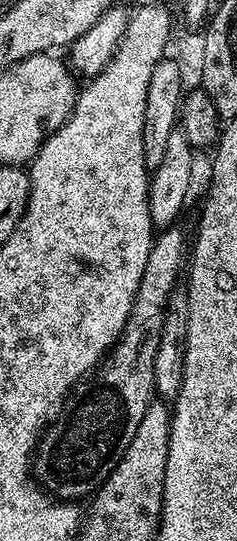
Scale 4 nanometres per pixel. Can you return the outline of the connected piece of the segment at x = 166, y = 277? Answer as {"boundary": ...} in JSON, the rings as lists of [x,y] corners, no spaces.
{"boundary":[[[178,226],[161,229],[155,235],[154,244],[150,247],[148,254],[148,266],[144,266],[144,278],[140,278],[140,290],[136,294],[130,317],[121,336],[118,337],[117,344],[110,349],[93,375],[79,380],[74,385],[72,403],[65,409],[66,416],[64,412],[46,425],[32,457],[32,475],[45,491],[59,501],[78,502],[81,501],[81,496],[89,497],[97,492],[102,482],[108,478],[108,474],[112,474],[116,462],[120,462],[124,450],[128,450],[128,442],[132,442],[132,434],[136,434],[136,426],[140,426],[140,418],[144,418],[144,410],[150,401],[155,399],[156,346],[160,346],[160,330],[164,328],[168,298],[179,283],[178,275],[181,272],[183,275],[184,261],[187,256],[188,236],[186,240],[185,234],[178,229]]]}

